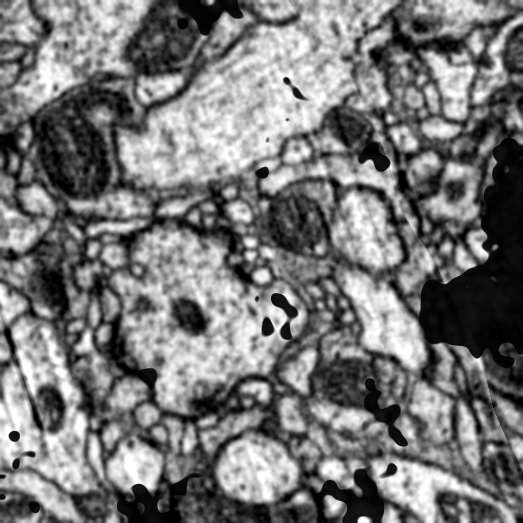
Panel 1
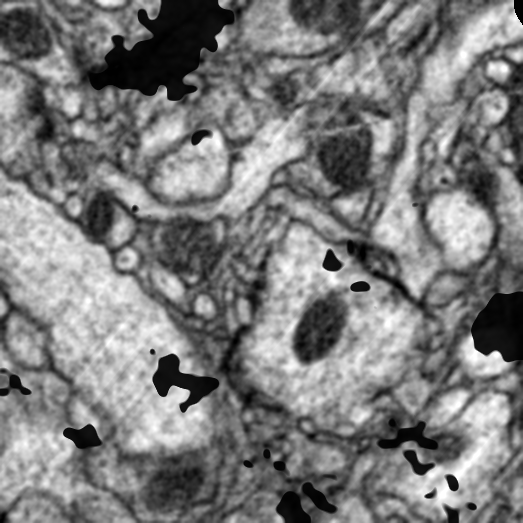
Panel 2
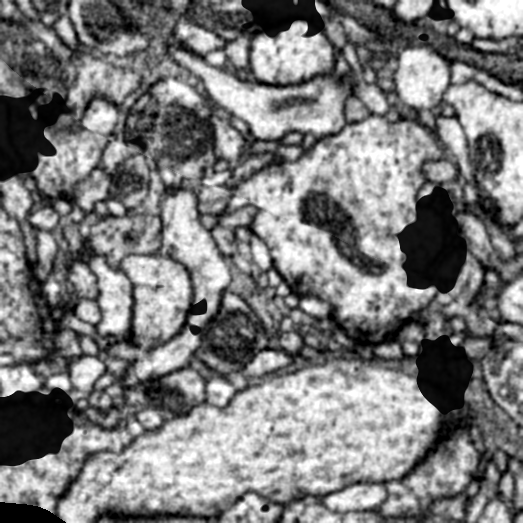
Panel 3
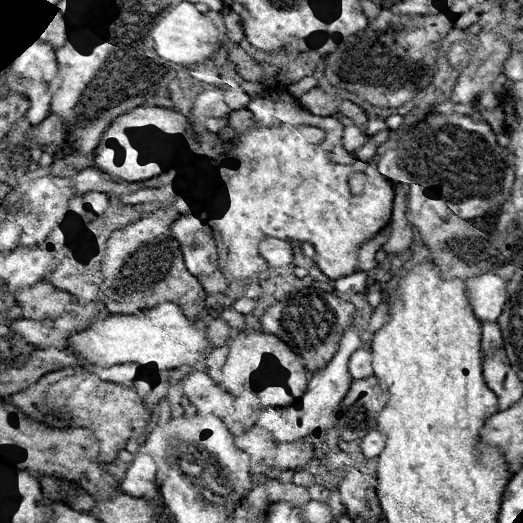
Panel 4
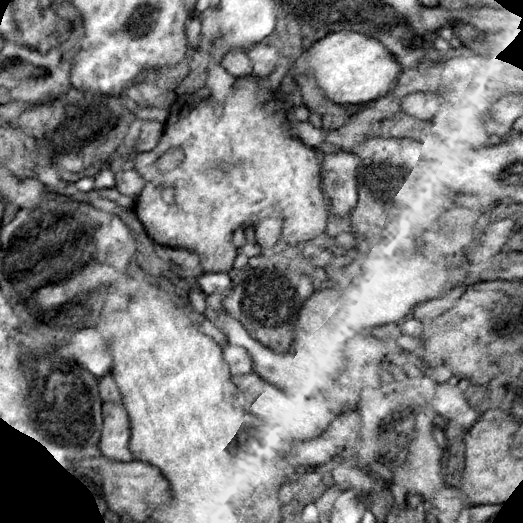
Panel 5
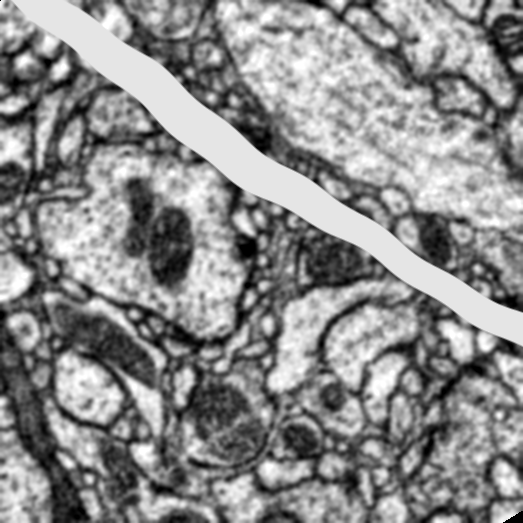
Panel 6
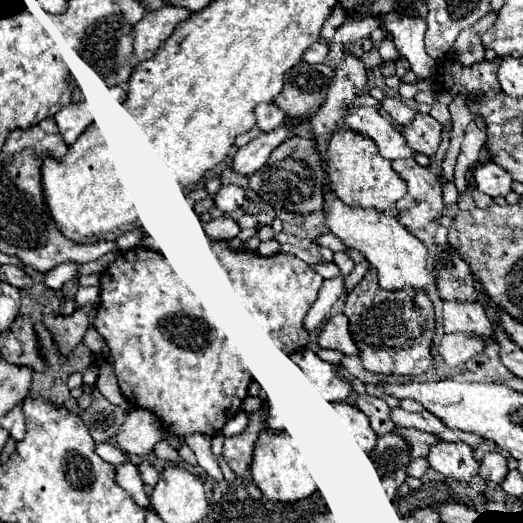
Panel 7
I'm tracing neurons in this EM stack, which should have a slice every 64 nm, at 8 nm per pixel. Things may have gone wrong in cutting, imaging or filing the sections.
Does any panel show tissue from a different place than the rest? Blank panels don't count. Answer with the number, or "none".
none

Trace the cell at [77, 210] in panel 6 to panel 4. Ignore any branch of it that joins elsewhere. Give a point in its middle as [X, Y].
[295, 188]

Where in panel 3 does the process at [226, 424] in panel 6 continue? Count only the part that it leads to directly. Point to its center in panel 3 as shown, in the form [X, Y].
[159, 130]

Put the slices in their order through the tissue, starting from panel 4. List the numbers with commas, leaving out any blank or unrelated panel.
4, 5, 1, 7, 2, 3, 6

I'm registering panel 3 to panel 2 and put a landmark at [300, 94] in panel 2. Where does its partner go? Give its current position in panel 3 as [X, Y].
[139, 168]

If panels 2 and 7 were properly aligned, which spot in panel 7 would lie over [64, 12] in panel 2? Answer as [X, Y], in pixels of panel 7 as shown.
[489, 34]

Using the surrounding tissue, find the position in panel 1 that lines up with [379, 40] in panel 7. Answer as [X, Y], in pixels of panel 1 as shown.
[414, 75]

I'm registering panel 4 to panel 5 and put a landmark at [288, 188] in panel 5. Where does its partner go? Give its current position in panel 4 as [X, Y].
[244, 229]

